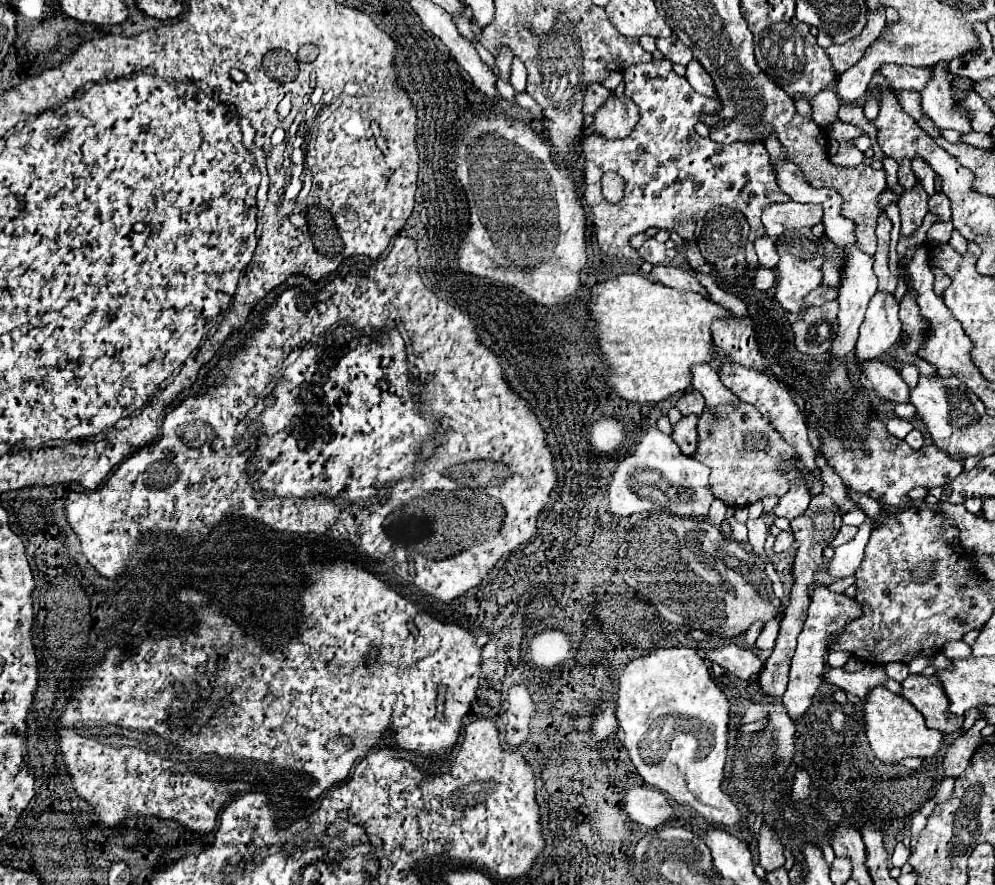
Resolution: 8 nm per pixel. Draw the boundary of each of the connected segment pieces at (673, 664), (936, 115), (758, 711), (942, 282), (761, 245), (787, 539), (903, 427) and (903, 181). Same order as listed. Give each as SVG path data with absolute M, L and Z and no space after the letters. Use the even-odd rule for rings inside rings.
M658 647L648 655L632 659L620 675L616 719L622 729L622 743L630 753L630 761L646 785L664 791L680 805L696 809L714 827L728 829L742 823L740 809L722 791L724 765L728 759L730 701L714 683L704 659L694 647ZM672 717L676 717L676 725L672 723ZM662 747L668 747L664 755Z
M946 63L936 65L936 79L932 79L928 87L924 87L922 111L934 121L940 131L954 129L960 135L966 135L972 131L970 113L964 111L956 99L952 99L950 83L948 79L944 79L944 67Z
M752 703L748 707L748 711L744 713L744 717L742 717L742 723L752 723L752 721L758 721L758 719L766 719L766 716L768 716L768 707L769 704Z
M932 267L932 273L934 273L934 291L938 297L942 297L944 287L950 285L950 277L944 271L940 271L938 267Z
M768 235L758 237L758 239L754 241L754 249L756 249L756 253L758 253L758 263L760 263L762 267L770 267L770 269L776 267L780 255L778 255L778 251L776 251L776 241L774 241L774 239L770 239Z
M782 531L782 533L776 537L774 551L776 551L776 553L782 553L782 551L786 551L792 543L794 543L794 535L792 535L792 531Z
M894 416L886 422L886 428L891 435L904 439L914 427L908 420Z
M904 161L904 163L900 165L900 169L898 169L898 181L900 181L900 185L902 185L904 189L912 189L912 185L920 181L920 179L916 177L916 173L912 171L910 161Z

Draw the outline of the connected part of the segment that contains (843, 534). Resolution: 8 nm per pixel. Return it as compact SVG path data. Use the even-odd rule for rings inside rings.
M842 525L842 527L840 527L840 531L838 531L838 535L834 537L834 541L832 541L830 545L832 545L832 547L844 545L844 543L852 541L856 533L858 533L858 527L852 527L852 525Z

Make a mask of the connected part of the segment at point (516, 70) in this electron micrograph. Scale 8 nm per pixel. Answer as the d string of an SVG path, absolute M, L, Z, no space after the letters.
M515 57L512 62L512 77L510 77L510 83L514 85L516 91L525 91L526 67L518 57Z

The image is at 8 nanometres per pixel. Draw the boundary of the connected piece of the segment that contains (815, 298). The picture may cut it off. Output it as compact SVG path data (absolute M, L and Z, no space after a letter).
M820 285L816 291L812 291L812 293L806 297L804 305L806 305L806 307L810 307L810 305L824 305L826 301L832 301L832 299L836 299L836 297L838 297L838 287Z

